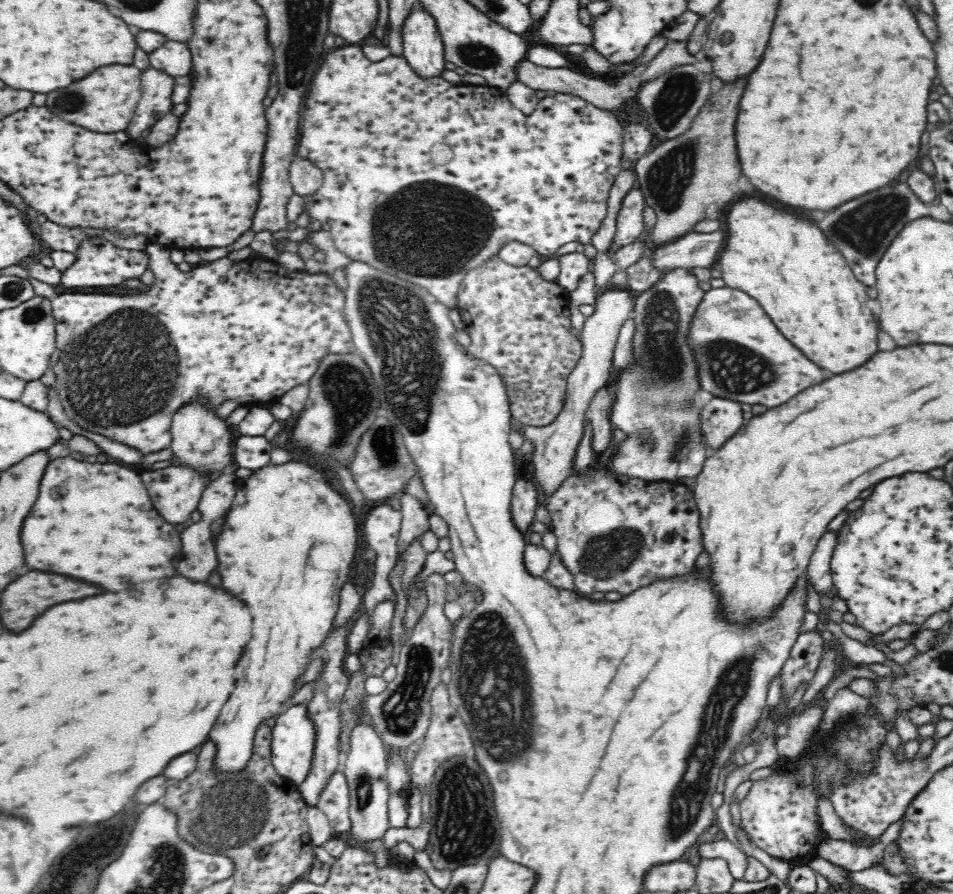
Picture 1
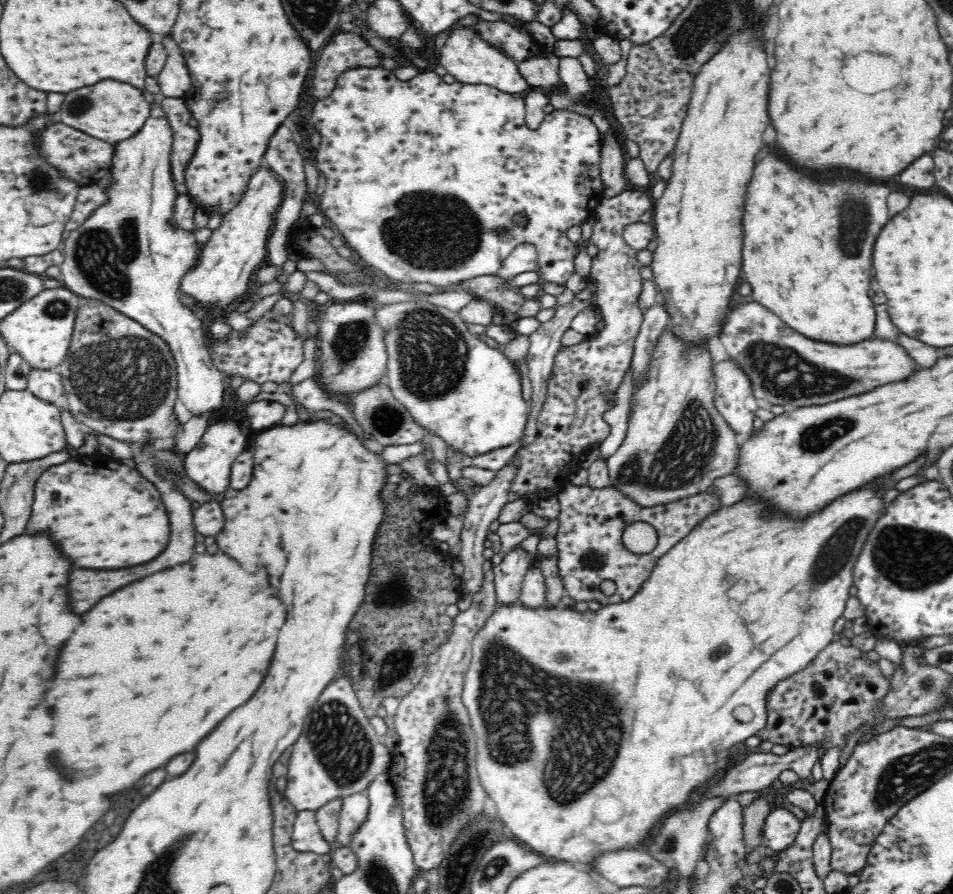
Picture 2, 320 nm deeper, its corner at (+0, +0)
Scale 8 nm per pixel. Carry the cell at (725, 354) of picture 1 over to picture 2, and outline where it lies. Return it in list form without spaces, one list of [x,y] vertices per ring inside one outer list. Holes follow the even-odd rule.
[[[756,301],[735,303],[720,337],[730,358],[750,377],[754,396],[774,405],[780,404],[786,410],[825,405],[866,394],[878,386],[906,380],[918,370],[918,364],[896,342],[882,342],[876,338],[846,346],[816,342],[790,330],[790,326],[786,326],[776,314]]]

